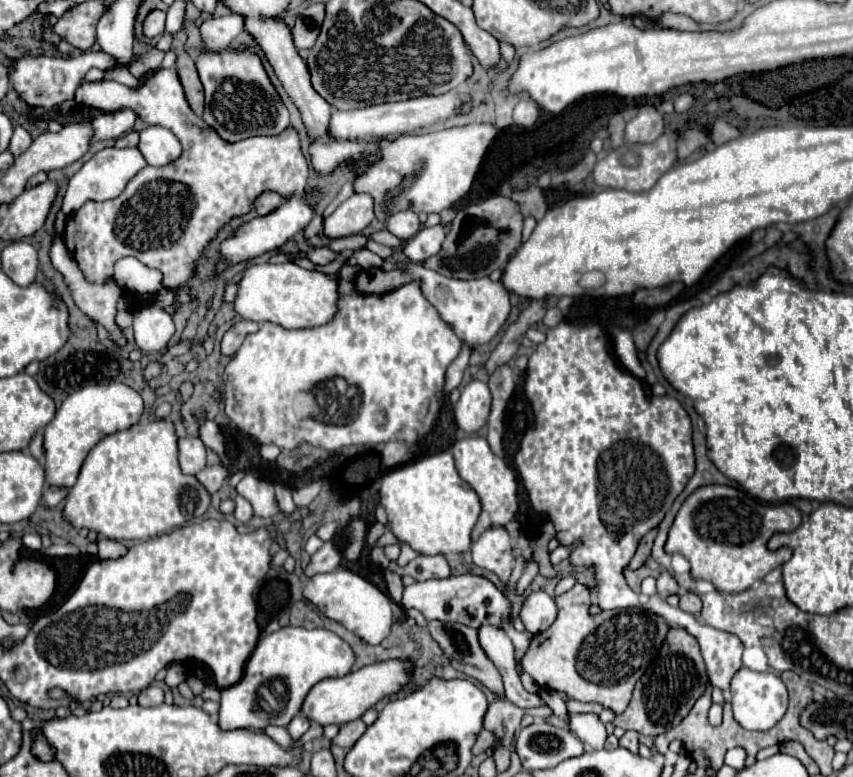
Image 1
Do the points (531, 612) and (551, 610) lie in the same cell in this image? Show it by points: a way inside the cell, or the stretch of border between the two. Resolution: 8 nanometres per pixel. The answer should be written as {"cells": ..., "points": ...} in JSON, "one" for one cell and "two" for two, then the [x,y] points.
{"cells":"one","points":[[541,612]]}

